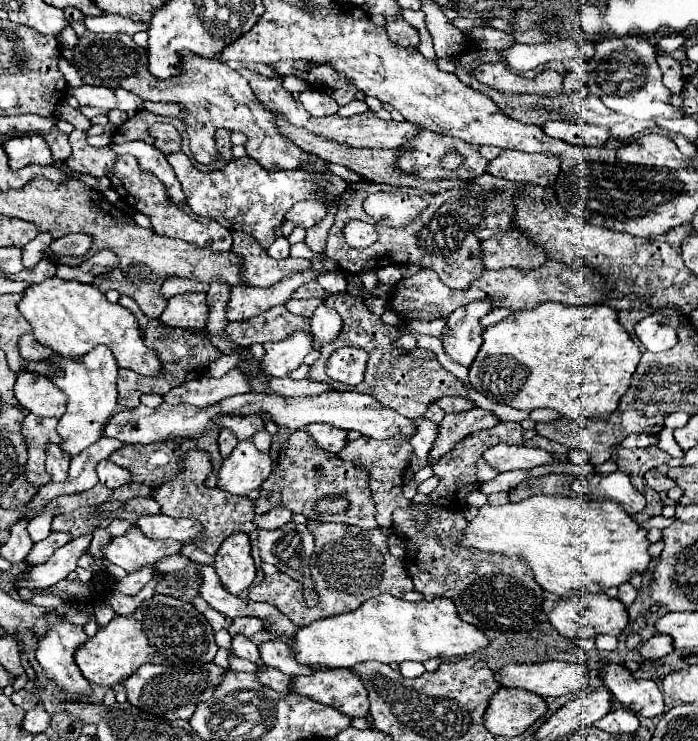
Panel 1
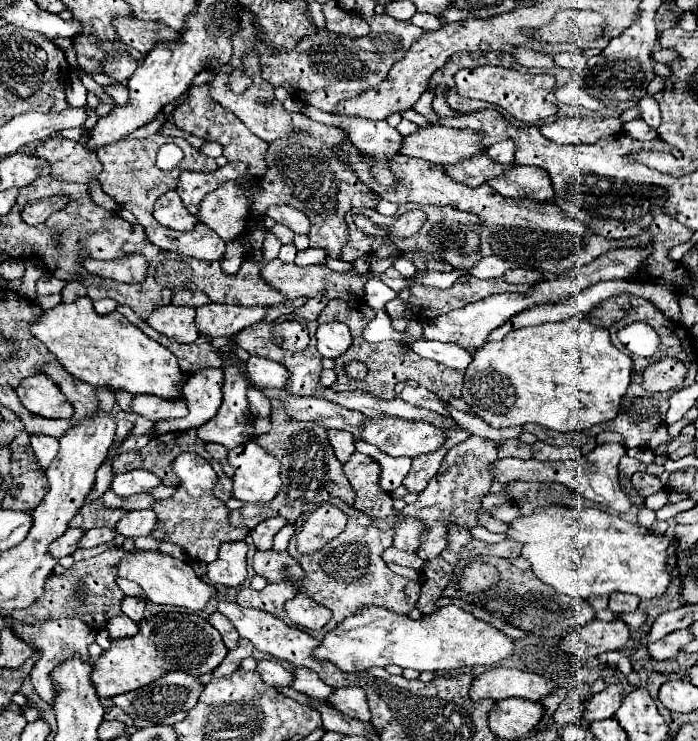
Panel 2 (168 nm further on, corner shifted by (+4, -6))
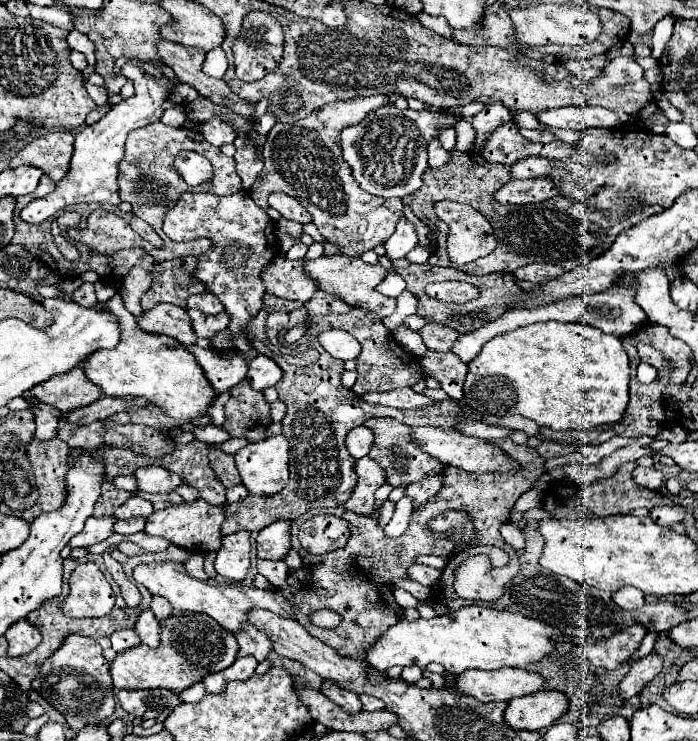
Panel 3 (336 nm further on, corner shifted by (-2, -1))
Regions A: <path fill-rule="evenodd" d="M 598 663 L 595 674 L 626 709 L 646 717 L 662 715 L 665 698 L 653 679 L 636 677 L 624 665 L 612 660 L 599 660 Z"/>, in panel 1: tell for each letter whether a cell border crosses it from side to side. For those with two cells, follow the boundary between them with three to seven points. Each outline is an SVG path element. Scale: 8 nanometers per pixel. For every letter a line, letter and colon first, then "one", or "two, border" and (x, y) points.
A: one

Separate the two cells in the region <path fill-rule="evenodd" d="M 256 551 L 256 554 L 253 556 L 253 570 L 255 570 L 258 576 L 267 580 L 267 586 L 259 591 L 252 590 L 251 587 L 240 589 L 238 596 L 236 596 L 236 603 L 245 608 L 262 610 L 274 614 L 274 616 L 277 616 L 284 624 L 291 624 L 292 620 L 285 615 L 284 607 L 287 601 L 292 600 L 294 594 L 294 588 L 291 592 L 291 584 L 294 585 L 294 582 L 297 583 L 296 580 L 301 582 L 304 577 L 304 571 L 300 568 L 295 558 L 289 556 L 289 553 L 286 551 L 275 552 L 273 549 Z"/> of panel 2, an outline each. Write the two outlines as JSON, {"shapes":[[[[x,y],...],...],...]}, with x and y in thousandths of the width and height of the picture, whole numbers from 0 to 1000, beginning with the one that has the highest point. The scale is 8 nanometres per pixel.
{"shapes":[[[[391,741],[367,744],[362,750],[362,769],[383,783],[383,787],[400,787],[413,781],[426,787],[424,783],[434,783],[436,771],[413,745],[394,745]]],[[[420,783],[403,784],[400,787],[383,787],[377,795],[367,798],[360,792],[348,794],[338,804],[338,814],[351,821],[375,823],[383,827],[393,829],[407,842],[417,842],[415,834],[408,830],[408,815],[417,811],[421,794],[417,799],[417,788]]]]}

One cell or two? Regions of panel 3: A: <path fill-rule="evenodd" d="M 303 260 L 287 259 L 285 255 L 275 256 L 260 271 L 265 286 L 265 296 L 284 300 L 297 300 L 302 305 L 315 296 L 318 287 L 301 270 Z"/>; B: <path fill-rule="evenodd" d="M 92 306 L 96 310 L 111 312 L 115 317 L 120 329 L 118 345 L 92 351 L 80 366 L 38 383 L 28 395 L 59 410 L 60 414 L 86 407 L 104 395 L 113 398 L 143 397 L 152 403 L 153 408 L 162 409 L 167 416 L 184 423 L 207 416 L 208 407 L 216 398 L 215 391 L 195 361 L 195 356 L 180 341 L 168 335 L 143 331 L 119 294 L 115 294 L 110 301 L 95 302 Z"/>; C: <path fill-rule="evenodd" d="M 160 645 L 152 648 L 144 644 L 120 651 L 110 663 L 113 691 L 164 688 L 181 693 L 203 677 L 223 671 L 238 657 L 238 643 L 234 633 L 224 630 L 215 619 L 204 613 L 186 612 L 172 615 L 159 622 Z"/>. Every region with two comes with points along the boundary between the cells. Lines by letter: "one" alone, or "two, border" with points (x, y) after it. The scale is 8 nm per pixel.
A: one
B: two, border (81, 365), (84, 374), (103, 394)
C: one

